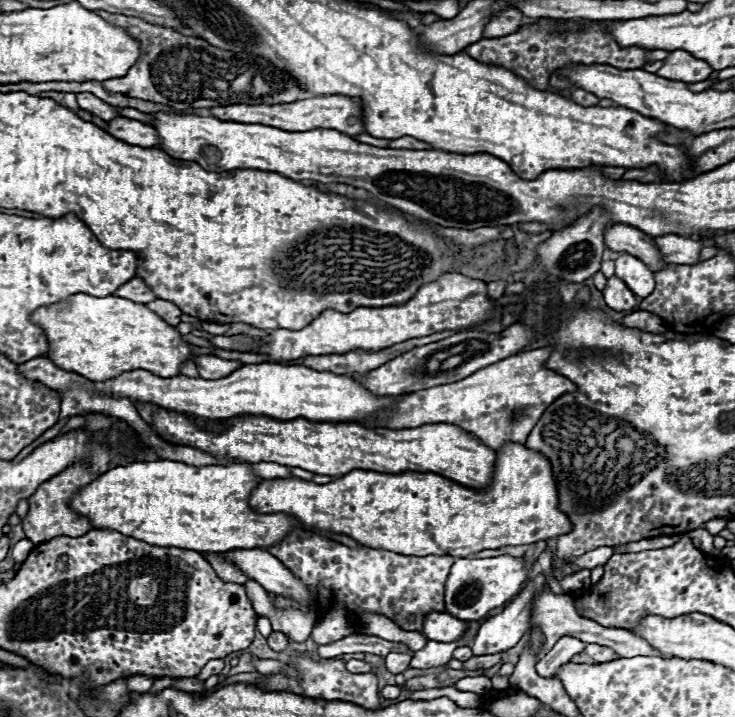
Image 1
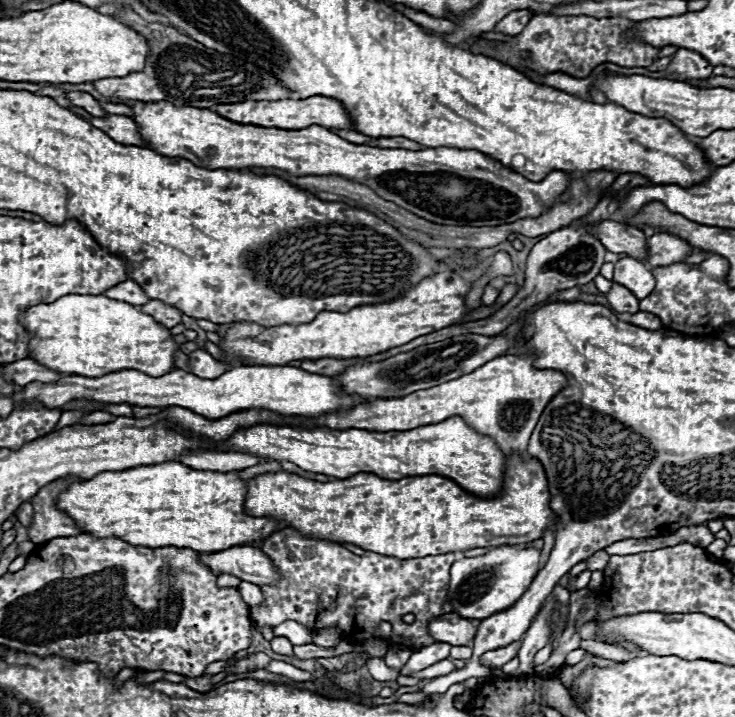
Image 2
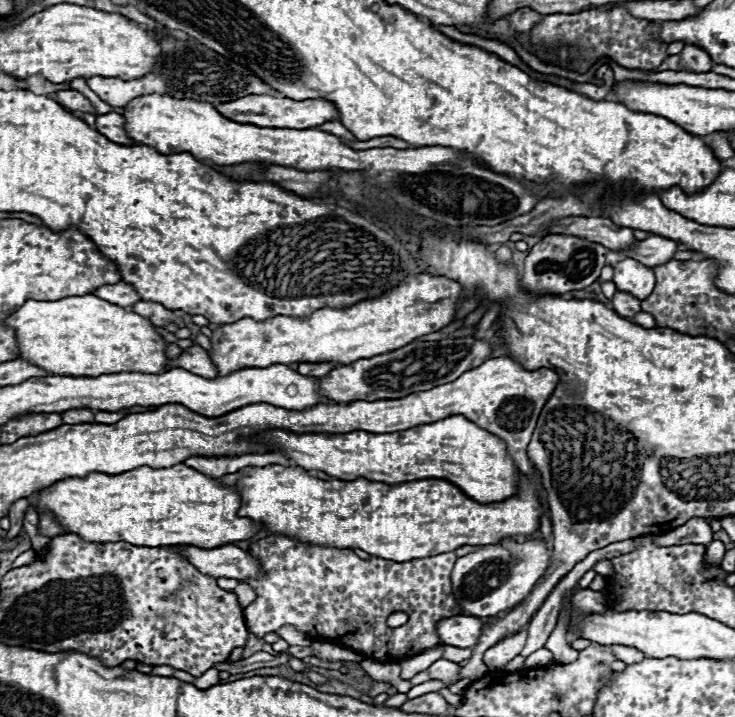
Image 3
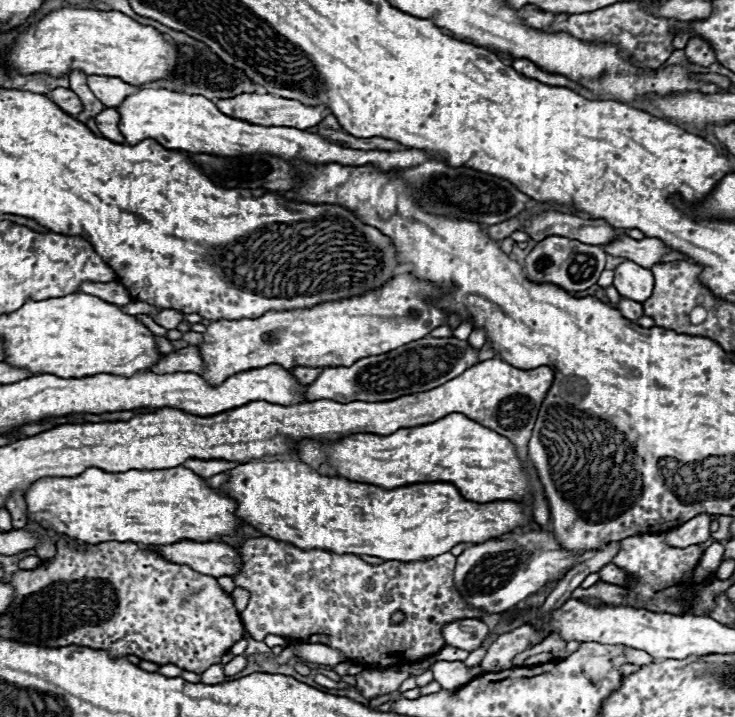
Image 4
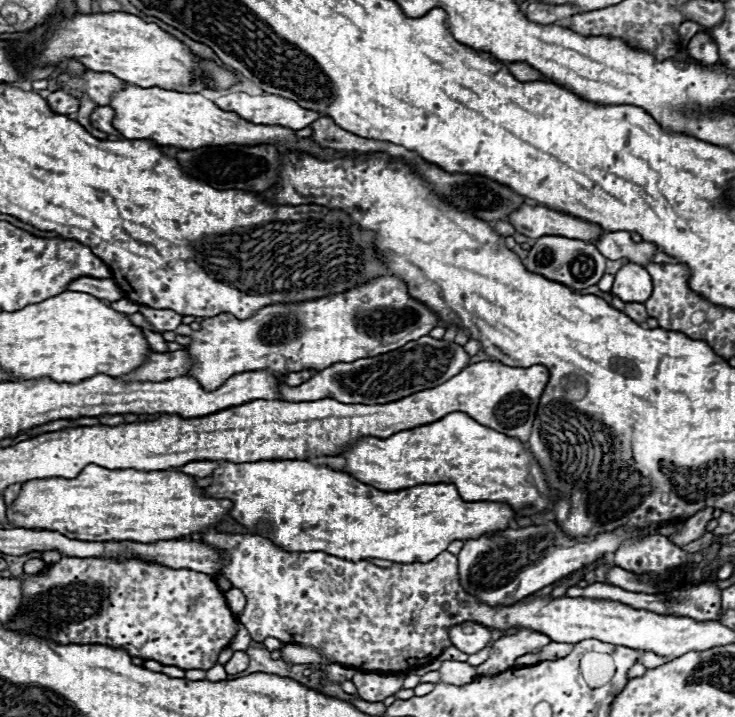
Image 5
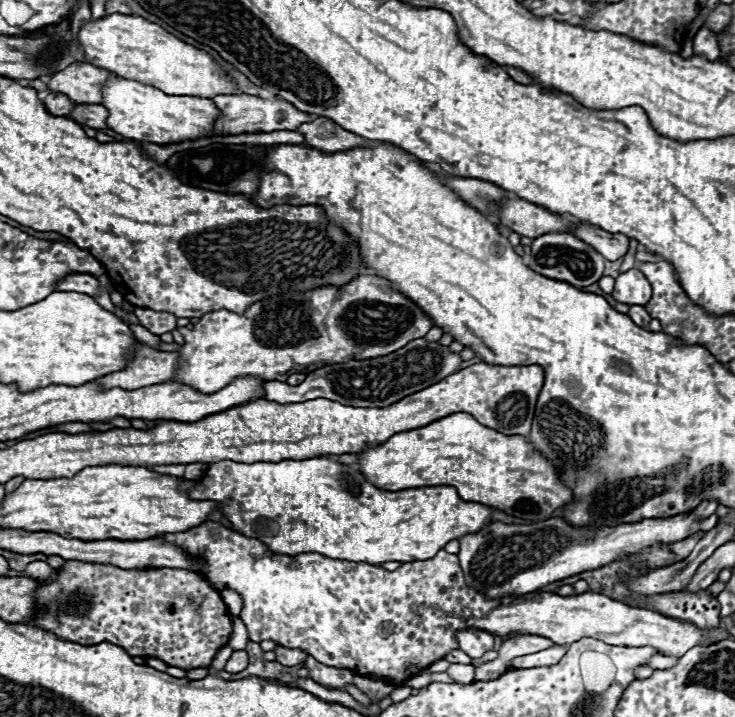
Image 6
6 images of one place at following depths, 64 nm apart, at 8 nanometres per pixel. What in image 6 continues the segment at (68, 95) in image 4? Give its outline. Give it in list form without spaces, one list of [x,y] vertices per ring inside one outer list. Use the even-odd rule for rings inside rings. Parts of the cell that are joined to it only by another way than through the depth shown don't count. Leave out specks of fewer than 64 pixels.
[[[50,92],[42,102],[44,102],[46,110],[48,110],[52,116],[68,116],[70,110],[74,108],[74,102],[68,100],[68,96],[64,96],[64,94],[60,94],[60,92]]]

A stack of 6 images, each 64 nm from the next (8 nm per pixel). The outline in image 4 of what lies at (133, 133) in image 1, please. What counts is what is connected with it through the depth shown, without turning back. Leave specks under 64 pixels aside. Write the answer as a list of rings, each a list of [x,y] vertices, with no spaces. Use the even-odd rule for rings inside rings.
[[[104,108],[100,114],[94,116],[94,122],[98,126],[98,130],[104,134],[104,138],[112,140],[112,142],[124,142],[124,136],[118,130],[118,112],[116,108]]]

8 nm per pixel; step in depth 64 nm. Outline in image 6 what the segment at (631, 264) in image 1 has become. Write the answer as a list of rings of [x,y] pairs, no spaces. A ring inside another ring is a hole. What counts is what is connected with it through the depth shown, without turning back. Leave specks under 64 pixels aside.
[[[632,268],[616,278],[612,296],[622,304],[646,306],[648,300],[652,298],[652,286],[638,268]]]

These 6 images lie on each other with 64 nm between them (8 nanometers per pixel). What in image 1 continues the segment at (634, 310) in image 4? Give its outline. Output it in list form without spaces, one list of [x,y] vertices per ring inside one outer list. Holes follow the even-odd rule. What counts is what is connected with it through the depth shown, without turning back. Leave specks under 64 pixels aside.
[[[616,276],[608,278],[608,284],[606,284],[606,290],[604,290],[604,300],[606,304],[616,310],[616,312],[622,312],[622,310],[628,310],[632,312],[638,304],[638,298],[630,292],[630,288]]]

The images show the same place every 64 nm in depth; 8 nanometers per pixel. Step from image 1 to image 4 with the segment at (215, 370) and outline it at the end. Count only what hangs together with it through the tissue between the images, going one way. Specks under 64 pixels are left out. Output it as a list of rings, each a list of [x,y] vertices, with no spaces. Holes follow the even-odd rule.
[[[186,346],[172,354],[160,356],[158,362],[152,368],[148,368],[148,372],[154,372],[154,374],[174,374],[174,372],[202,374],[202,370],[204,370],[204,362],[196,346]]]

